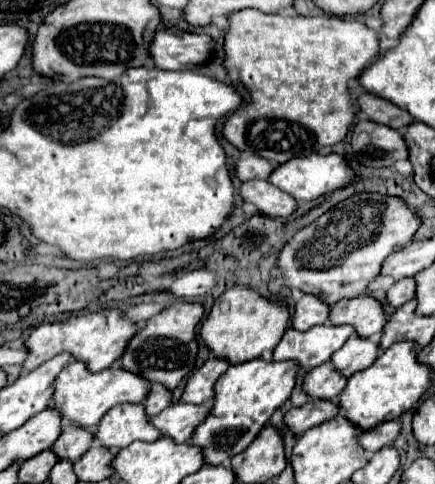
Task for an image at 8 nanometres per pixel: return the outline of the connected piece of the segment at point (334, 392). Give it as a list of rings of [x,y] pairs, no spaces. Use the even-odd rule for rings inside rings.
[[[328,362],[328,364],[322,364],[320,368],[306,372],[302,388],[310,398],[336,402],[336,396],[344,390],[344,380],[346,378],[338,376],[338,372],[332,370],[332,366]]]

